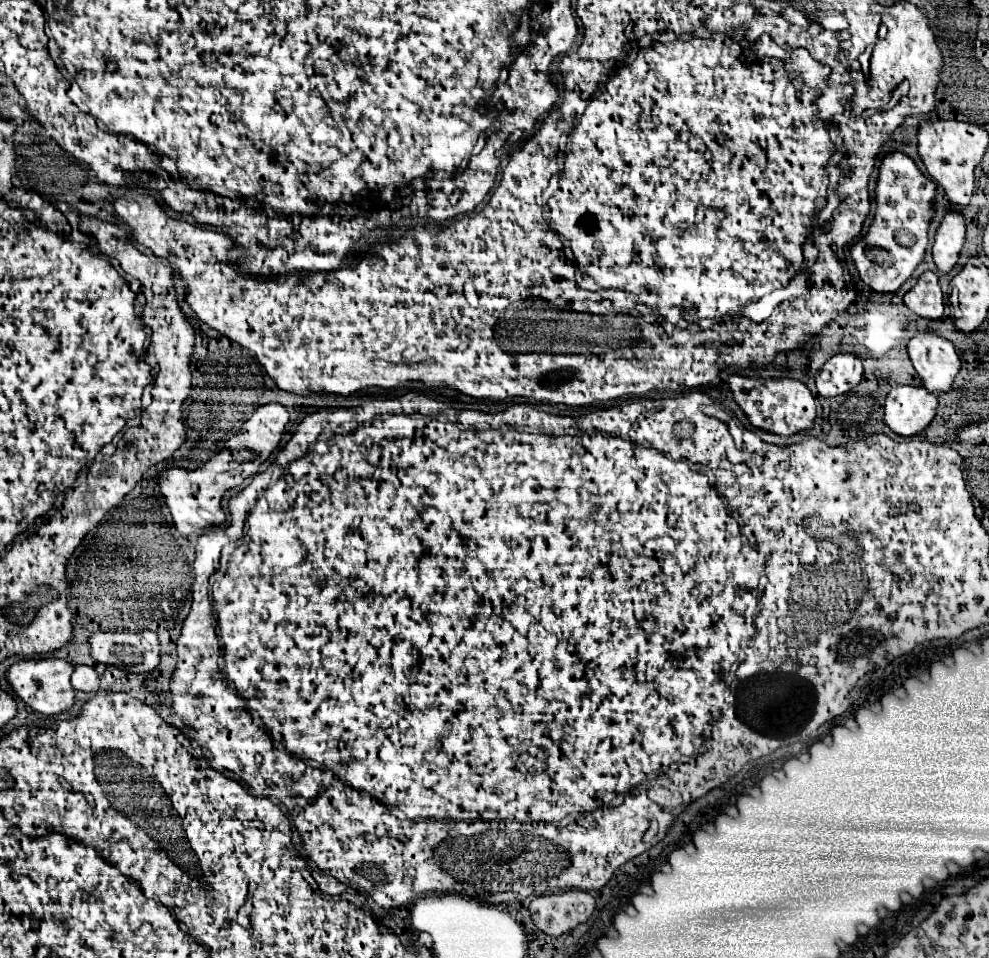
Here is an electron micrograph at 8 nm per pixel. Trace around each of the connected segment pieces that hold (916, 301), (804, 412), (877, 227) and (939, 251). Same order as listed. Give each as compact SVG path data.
M925 271L917 279L915 287L905 293L903 301L913 313L921 317L929 317L929 319L943 317L943 293L941 293L937 275L933 271Z
M733 373L729 375L729 387L735 401L755 427L769 429L779 435L793 435L811 427L815 419L815 399L809 387L799 379L751 379L749 375Z
M893 151L883 157L875 187L873 223L867 235L851 245L853 263L865 285L879 293L893 293L923 261L927 249L927 227L933 217L931 205L935 201L935 189L935 183L917 169L909 155Z
M947 209L941 225L935 233L933 261L941 273L951 271L959 259L959 251L965 241L965 217L957 209Z

